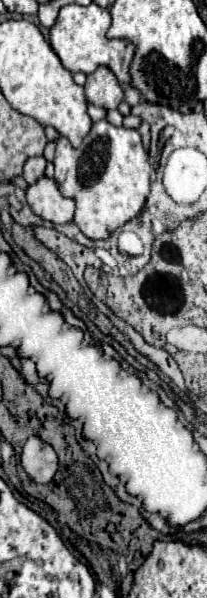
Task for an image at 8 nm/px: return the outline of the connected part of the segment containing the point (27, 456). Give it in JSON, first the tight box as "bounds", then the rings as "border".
{"bounds":[22,437,58,483],"border":[[[30,437],[22,451],[22,467],[30,481],[50,483],[58,469],[58,457],[54,449],[40,437]]]}

